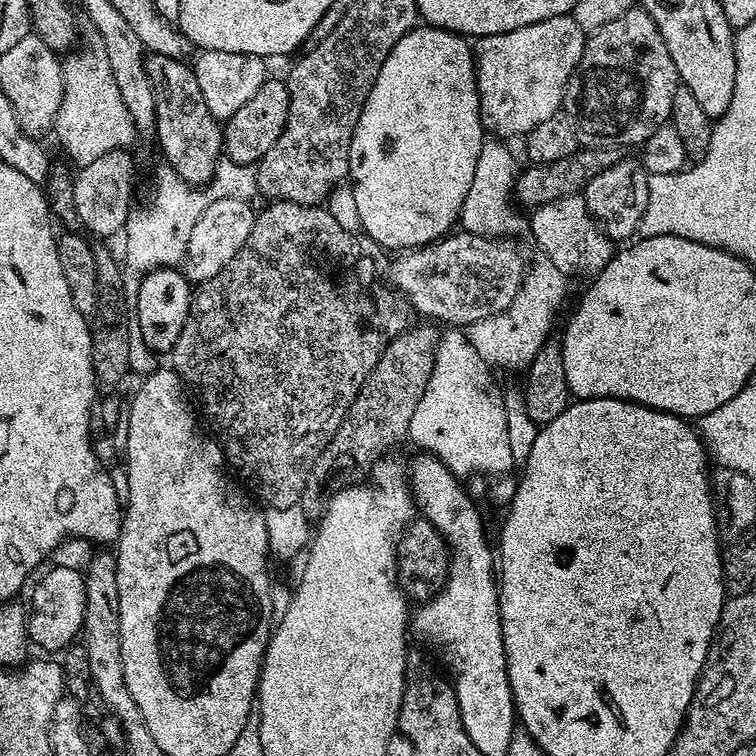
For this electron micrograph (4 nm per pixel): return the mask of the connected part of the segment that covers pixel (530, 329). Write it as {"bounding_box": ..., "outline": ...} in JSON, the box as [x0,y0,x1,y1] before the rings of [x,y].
{"bounding_box":[465,261,568,369],"outline":[[[548,261],[539,263],[525,271],[523,284],[505,311],[465,325],[467,340],[490,368],[525,369],[551,337],[550,330],[566,296],[568,278]]]}

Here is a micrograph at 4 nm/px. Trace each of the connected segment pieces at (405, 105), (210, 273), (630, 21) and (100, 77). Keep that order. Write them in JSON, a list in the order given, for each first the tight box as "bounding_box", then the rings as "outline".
[{"bounding_box":[348,26,486,250],"outline":[[[431,26],[414,27],[405,36],[398,38],[398,42],[394,46],[394,50],[390,50],[386,62],[382,62],[382,70],[378,70],[378,78],[362,106],[362,114],[354,126],[354,134],[350,142],[348,180],[354,194],[354,202],[358,206],[358,218],[364,235],[373,240],[375,244],[379,244],[384,250],[389,250],[388,248],[396,248],[395,250],[422,248],[434,240],[439,240],[441,236],[449,235],[459,221],[463,199],[466,198],[466,192],[470,189],[474,168],[478,163],[479,152],[485,141],[486,133],[480,121],[480,99],[476,89],[476,63],[473,45],[457,32]]]},{"bounding_box":[182,198,256,285],"outline":[[[222,198],[213,202],[204,211],[202,218],[194,222],[194,230],[190,233],[190,240],[186,242],[185,254],[182,261],[184,277],[193,285],[206,282],[206,278],[214,278],[238,250],[242,250],[242,242],[250,238],[250,230],[254,230],[256,212],[247,200],[238,198]]]},{"bounding_box":[563,6,678,148],"outline":[[[634,6],[626,14],[606,22],[585,39],[582,58],[568,79],[564,91],[563,115],[572,120],[576,139],[585,148],[615,148],[624,144],[643,145],[662,125],[669,123],[672,103],[678,87],[674,58],[662,42],[658,26],[643,8]]]},{"bounding_box":[54,50,138,166],"outline":[[[96,50],[75,52],[65,55],[62,60],[64,93],[56,114],[54,137],[64,147],[63,155],[73,165],[83,166],[102,152],[123,149],[128,146],[124,144],[137,139],[138,133],[103,55]]]}]

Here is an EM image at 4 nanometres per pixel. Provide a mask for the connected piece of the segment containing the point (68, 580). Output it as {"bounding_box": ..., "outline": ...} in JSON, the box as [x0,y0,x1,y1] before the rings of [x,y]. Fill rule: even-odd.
{"bounding_box":[26,566,86,653],"outline":[[[52,566],[37,582],[33,583],[32,605],[26,608],[28,640],[48,652],[59,653],[81,635],[86,612],[86,588],[81,570],[70,570],[66,566]]]}

